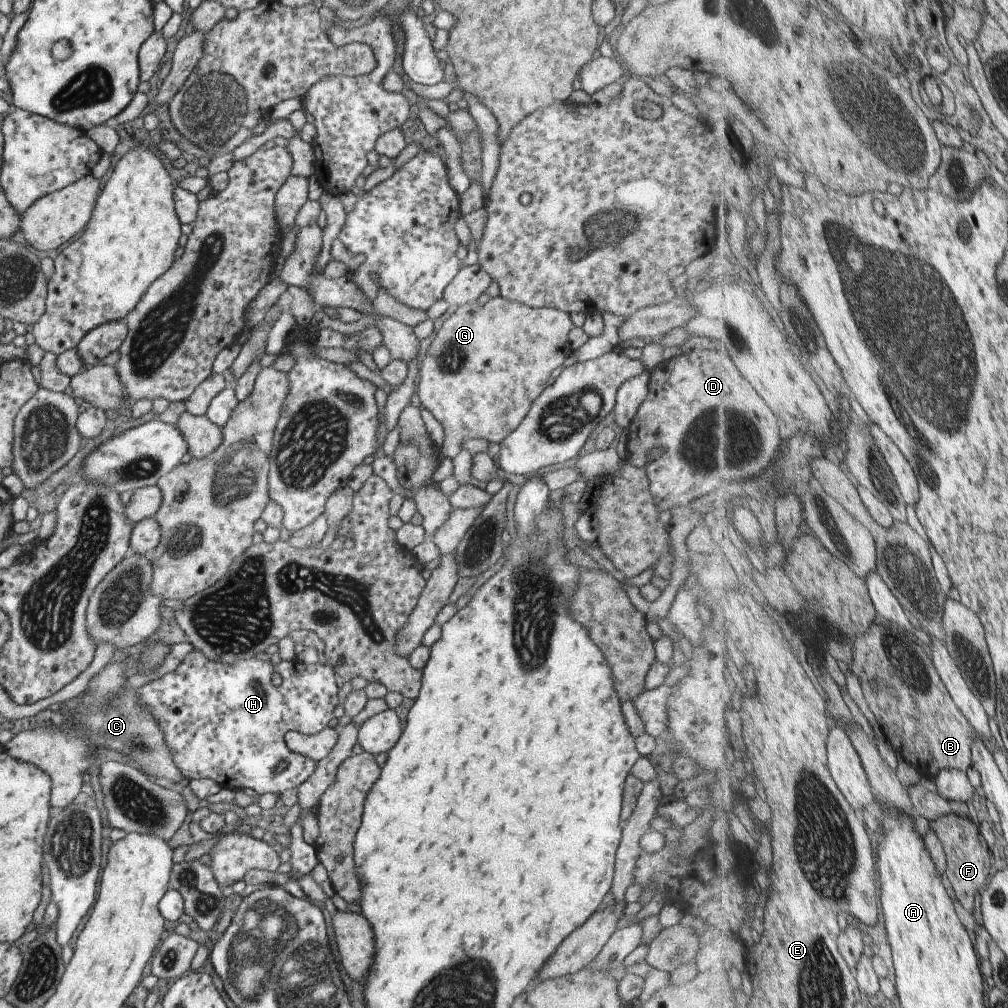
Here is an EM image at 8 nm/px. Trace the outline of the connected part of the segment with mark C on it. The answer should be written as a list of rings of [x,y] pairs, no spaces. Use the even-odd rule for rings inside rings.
[[[121,660],[104,665],[97,674],[88,680],[85,694],[77,700],[73,722],[61,726],[39,726],[33,730],[21,730],[4,744],[7,756],[33,764],[45,772],[51,780],[51,800],[49,804],[57,810],[65,808],[81,790],[87,768],[100,761],[99,750],[111,750],[129,760],[133,768],[143,772],[153,780],[167,780],[171,784],[181,782],[184,776],[177,772],[171,762],[169,748],[163,742],[163,734],[157,720],[151,716],[149,708],[137,710],[130,695],[113,696],[120,684],[133,674],[133,666],[125,666]]]

